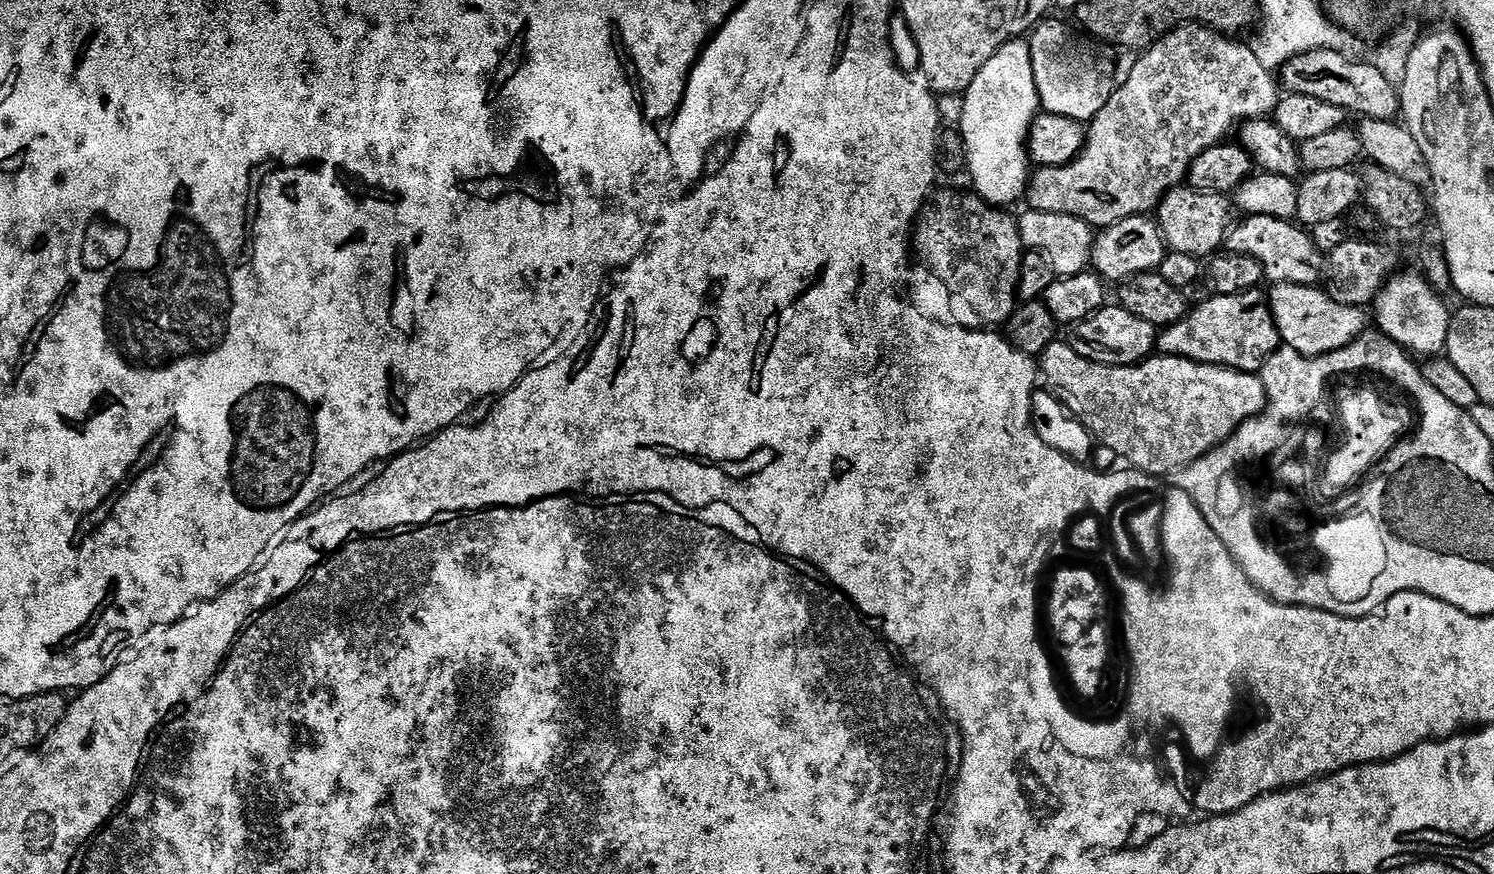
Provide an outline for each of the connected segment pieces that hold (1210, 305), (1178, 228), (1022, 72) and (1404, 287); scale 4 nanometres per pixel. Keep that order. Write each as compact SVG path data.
M1253 290L1241 292L1238 296L1212 294L1209 297L1197 308L1195 305L1179 322L1159 333L1159 351L1166 356L1181 356L1199 364L1259 373L1265 360L1282 344L1265 293Z
M1181 186L1167 192L1154 213L1160 225L1165 245L1178 254L1197 258L1208 258L1224 248L1224 237L1234 223L1234 204L1223 192L1195 192L1193 188Z
M1024 38L1009 40L999 48L975 75L974 81L962 94L960 110L960 129L958 134L964 143L966 156L965 169L970 174L975 195L980 196L993 207L1004 208L1016 200L1023 199L1030 183L1030 156L1028 139L1031 126L1040 112L1040 99L1037 84L1034 82L1032 50L1029 41Z
M1393 279L1390 286L1383 289L1382 294L1375 297L1376 320L1374 316L1374 324L1380 327L1377 329L1382 330L1383 335L1391 336L1396 344L1406 346L1409 353L1439 353L1447 342L1450 308L1440 304L1441 297L1434 294L1433 289L1426 286L1423 279L1395 280Z

